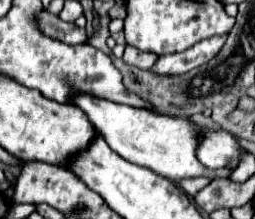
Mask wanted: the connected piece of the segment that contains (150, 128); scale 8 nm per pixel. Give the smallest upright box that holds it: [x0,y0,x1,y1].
[74,94,232,182]

